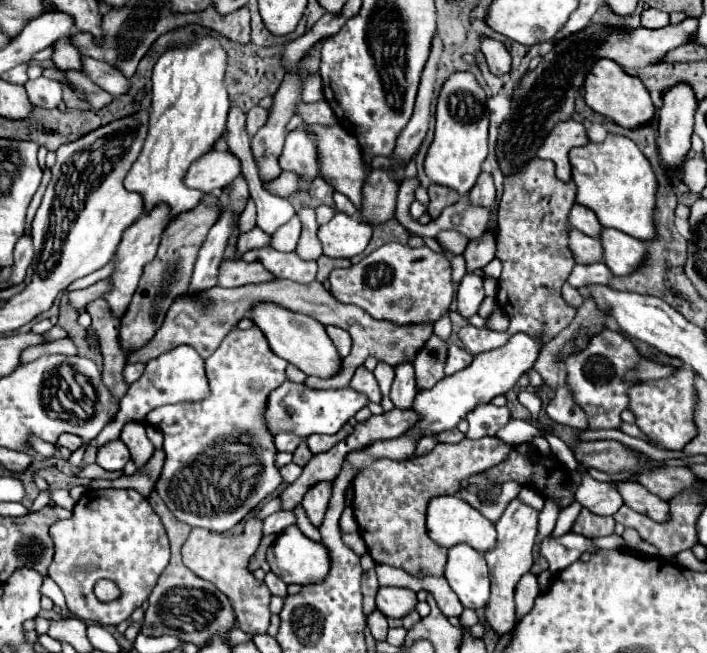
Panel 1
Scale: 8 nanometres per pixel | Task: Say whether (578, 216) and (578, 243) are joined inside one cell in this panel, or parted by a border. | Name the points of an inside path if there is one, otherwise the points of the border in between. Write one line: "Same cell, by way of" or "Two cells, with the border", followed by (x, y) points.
Two cells, with the border (570, 227), (578, 229), (579, 231), (581, 231), (581, 233), (589, 235), (589, 237), (594, 237), (595, 239), (599, 238)

